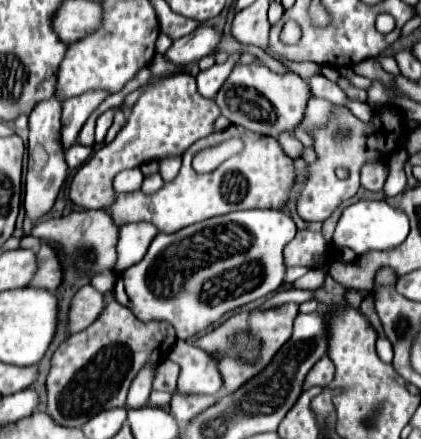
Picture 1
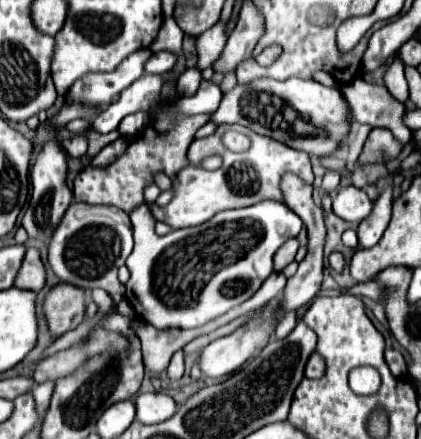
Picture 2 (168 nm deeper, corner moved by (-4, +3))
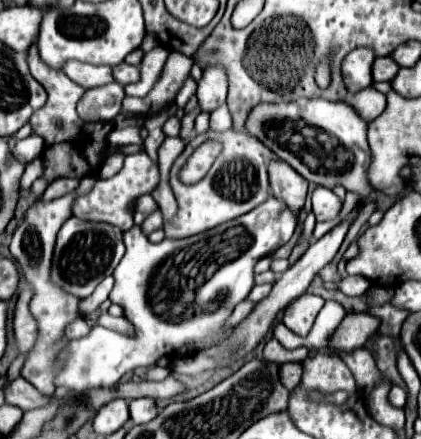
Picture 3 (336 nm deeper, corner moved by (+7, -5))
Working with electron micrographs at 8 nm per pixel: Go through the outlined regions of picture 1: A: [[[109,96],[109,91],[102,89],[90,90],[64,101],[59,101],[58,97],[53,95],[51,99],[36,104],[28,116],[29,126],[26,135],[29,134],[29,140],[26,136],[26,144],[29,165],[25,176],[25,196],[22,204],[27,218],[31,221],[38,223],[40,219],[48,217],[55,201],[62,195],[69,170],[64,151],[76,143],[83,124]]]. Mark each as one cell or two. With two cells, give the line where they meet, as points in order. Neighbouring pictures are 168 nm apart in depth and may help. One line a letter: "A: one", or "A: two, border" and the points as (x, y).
A: two, border (62, 101), (60, 109), (60, 138), (65, 149)

